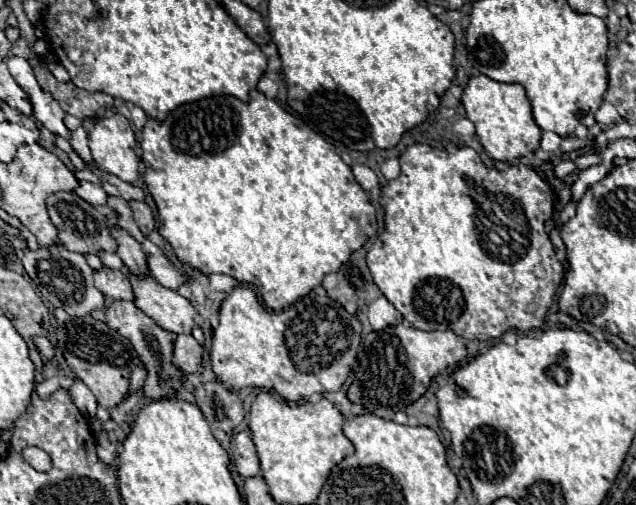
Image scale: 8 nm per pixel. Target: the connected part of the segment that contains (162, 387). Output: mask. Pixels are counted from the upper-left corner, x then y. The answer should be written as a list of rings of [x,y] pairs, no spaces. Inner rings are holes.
[[[116,300],[106,308],[106,324],[132,342],[134,350],[140,356],[140,362],[142,362],[144,370],[148,372],[146,382],[142,386],[144,402],[178,398],[178,390],[180,390],[180,386],[184,386],[184,372],[172,362],[176,334],[160,328],[150,316],[146,316],[140,308],[136,308],[134,302],[124,302],[124,300],[120,300],[120,302]]]

